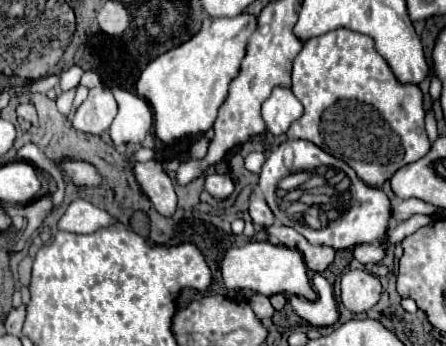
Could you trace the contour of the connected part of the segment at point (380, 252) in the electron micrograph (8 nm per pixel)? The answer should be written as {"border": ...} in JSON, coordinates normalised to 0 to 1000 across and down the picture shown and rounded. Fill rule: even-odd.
{"border":[[[812,705],[791,720],[791,743],[814,766],[852,757],[861,740],[861,711],[834,711],[834,705]]]}

